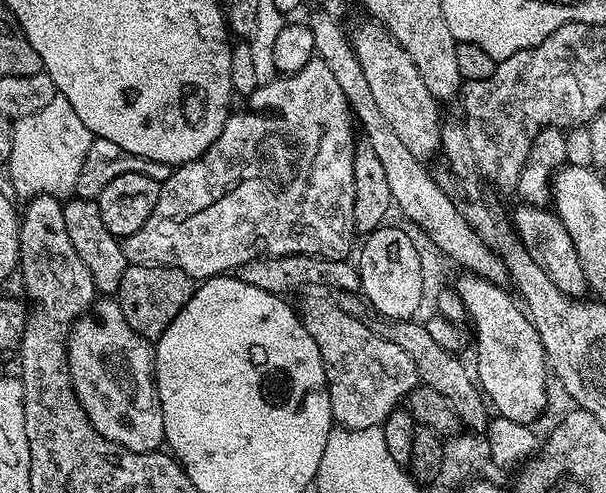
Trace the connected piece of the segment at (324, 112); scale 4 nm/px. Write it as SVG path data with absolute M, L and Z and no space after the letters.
M315 58L303 66L303 70L281 74L268 84L257 87L247 97L246 106L242 112L234 111L229 121L223 126L219 138L211 142L209 149L190 164L180 165L161 185L159 202L155 202L155 210L151 210L151 218L143 222L135 234L124 237L121 249L129 264L162 264L168 268L182 268L194 281L200 282L211 276L232 273L244 269L247 262L262 258L279 256L322 256L328 260L345 258L353 248L353 211L355 210L355 166L353 165L353 150L355 147L355 117L350 109L348 98L343 94L338 79L331 72L331 67L320 58Z

